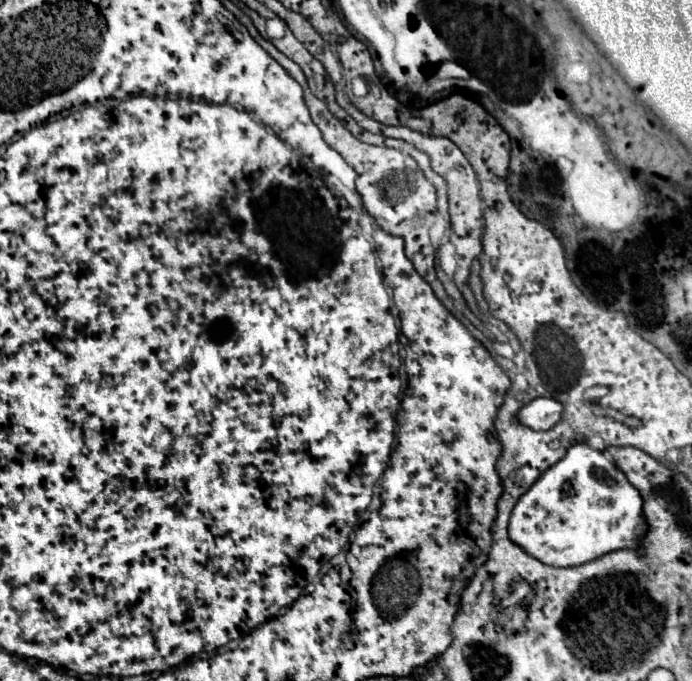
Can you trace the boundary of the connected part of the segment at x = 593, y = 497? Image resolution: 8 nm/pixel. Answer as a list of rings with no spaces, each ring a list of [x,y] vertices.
[[[578,441],[568,447],[566,457],[552,465],[514,505],[508,535],[510,541],[522,547],[534,559],[552,567],[574,567],[592,561],[616,549],[630,549],[630,541],[638,541],[638,525],[642,521],[642,497],[628,483],[624,473],[602,453],[588,443]]]

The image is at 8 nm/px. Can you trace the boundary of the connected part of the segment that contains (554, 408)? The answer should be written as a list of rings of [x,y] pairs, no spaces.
[[[538,397],[524,405],[518,413],[518,421],[534,431],[544,431],[544,427],[554,427],[562,417],[562,403],[548,397]]]

